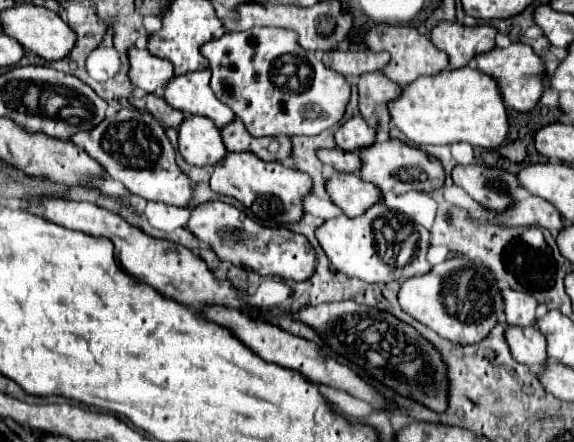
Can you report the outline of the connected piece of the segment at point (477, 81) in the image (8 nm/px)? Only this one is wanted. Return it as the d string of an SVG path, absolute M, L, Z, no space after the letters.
M469 65L461 69L445 69L435 75L417 77L413 83L403 87L397 99L389 101L389 117L391 117L391 123L399 127L417 145L449 145L455 141L465 141L469 145L491 149L491 147L499 147L509 131L507 111L495 81L489 75Z

